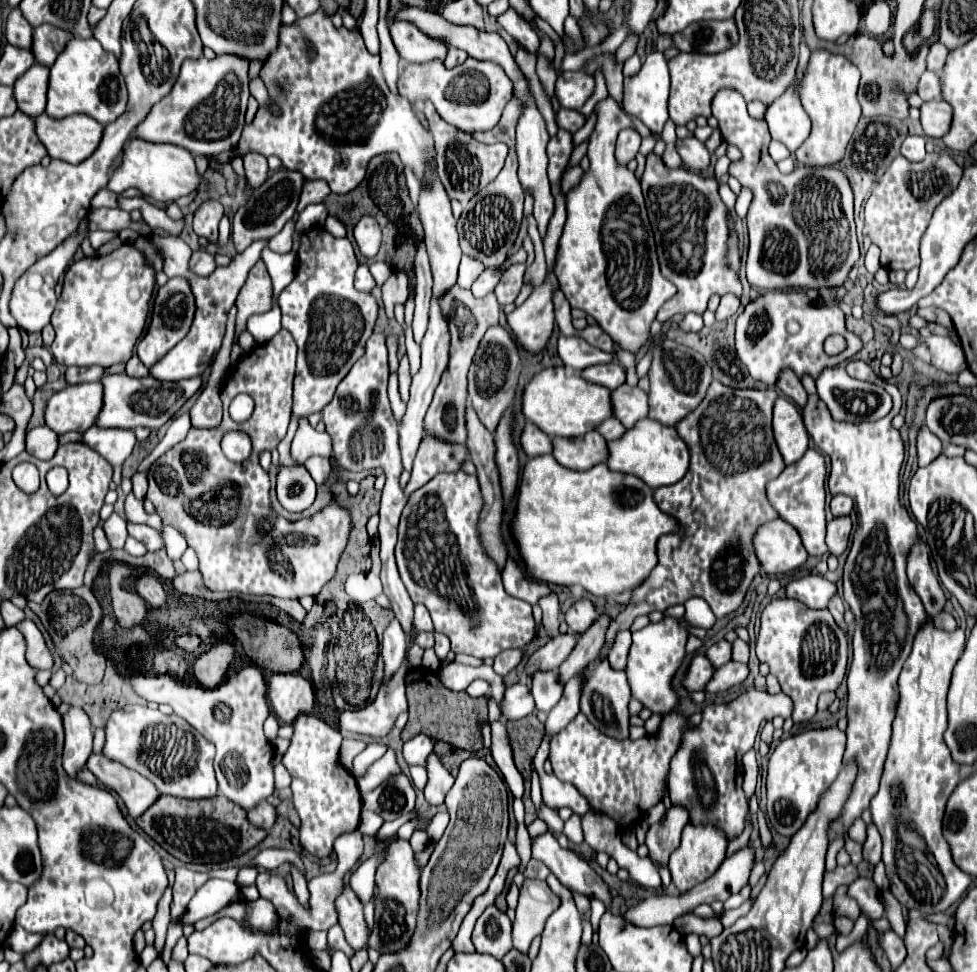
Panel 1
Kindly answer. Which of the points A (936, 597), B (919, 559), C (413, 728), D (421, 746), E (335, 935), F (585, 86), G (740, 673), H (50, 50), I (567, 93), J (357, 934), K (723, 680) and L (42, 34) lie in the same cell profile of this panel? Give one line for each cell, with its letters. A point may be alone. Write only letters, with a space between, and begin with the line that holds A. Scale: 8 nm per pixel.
A B
C
D
E
F I
G K
H L
J

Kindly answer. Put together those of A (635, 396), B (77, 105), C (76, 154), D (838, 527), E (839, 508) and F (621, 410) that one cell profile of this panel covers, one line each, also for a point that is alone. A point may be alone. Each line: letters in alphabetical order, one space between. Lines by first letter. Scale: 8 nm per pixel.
A F
B
C
D
E

